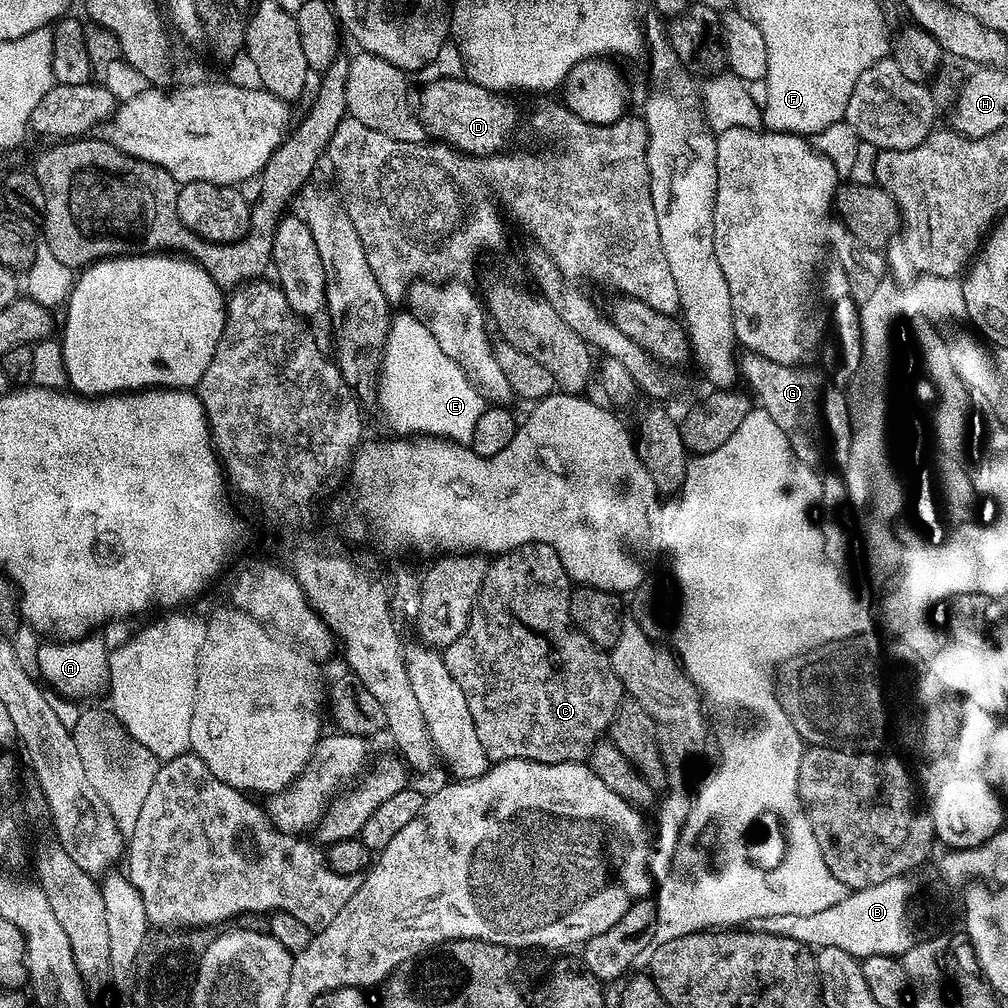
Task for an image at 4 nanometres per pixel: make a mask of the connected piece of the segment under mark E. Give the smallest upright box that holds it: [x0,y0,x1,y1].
[375,315,486,445]

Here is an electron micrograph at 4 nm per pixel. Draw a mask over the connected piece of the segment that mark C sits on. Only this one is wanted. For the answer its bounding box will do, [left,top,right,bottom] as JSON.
[443,544,626,764]

